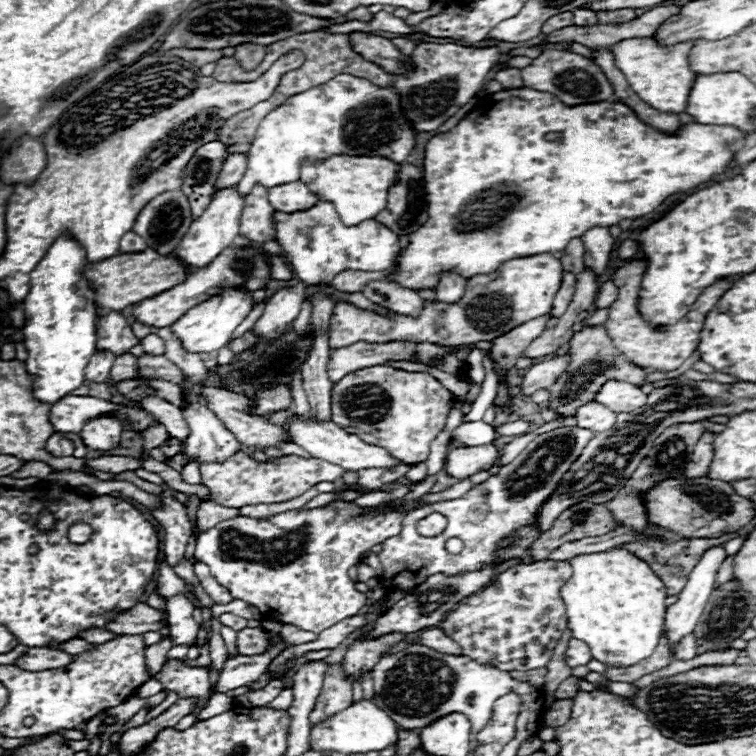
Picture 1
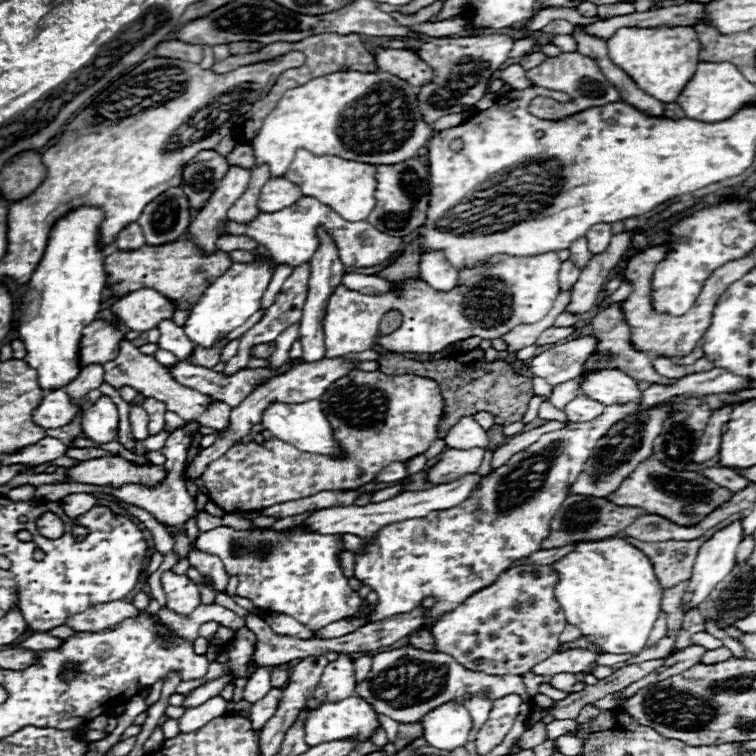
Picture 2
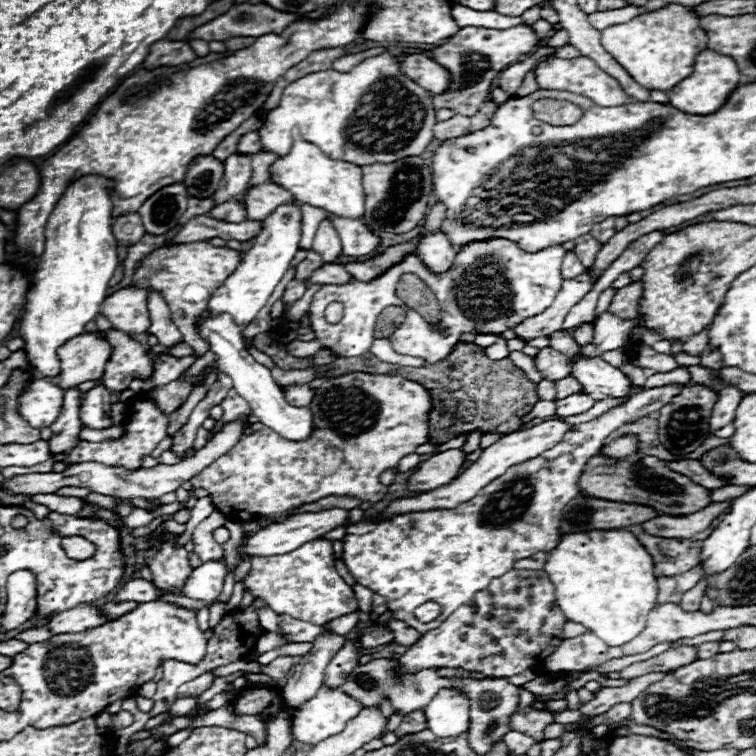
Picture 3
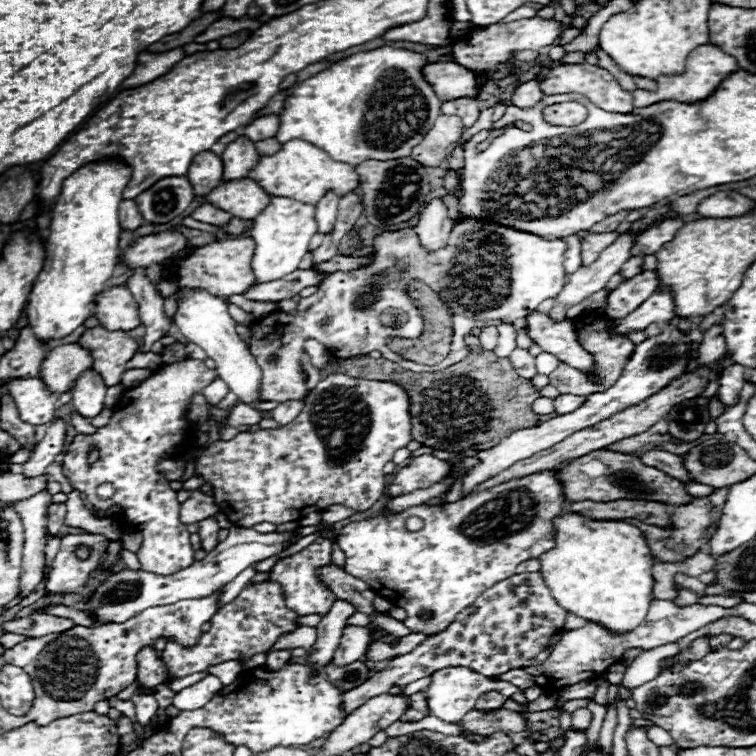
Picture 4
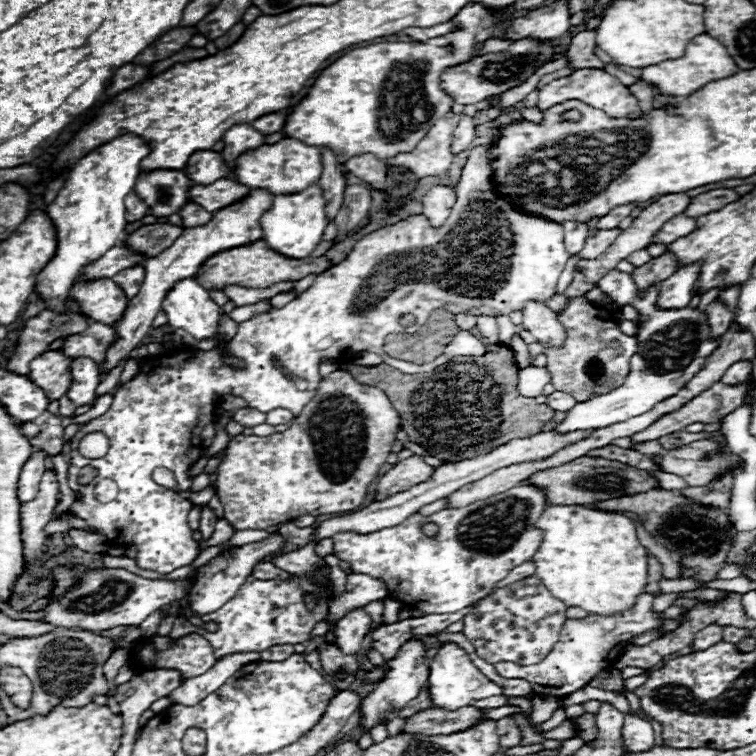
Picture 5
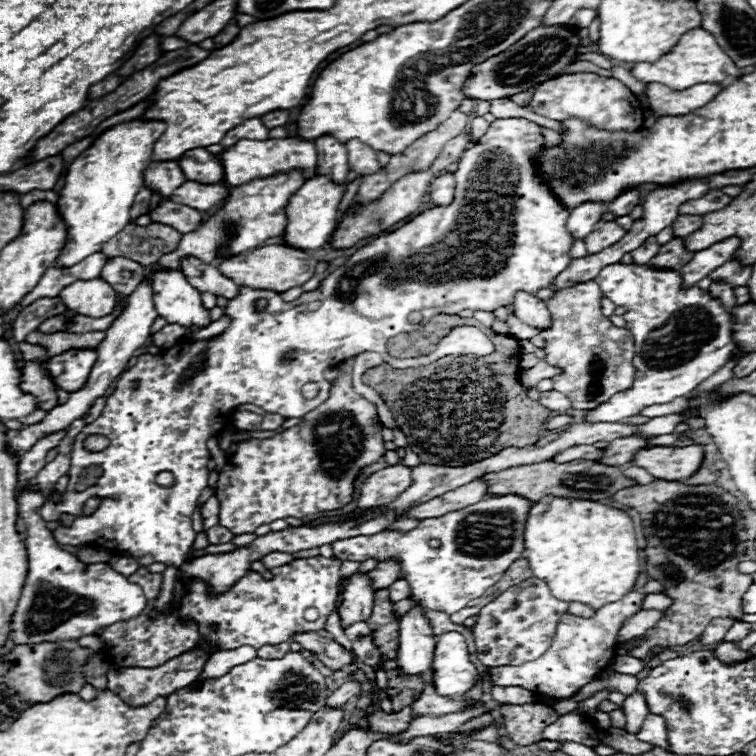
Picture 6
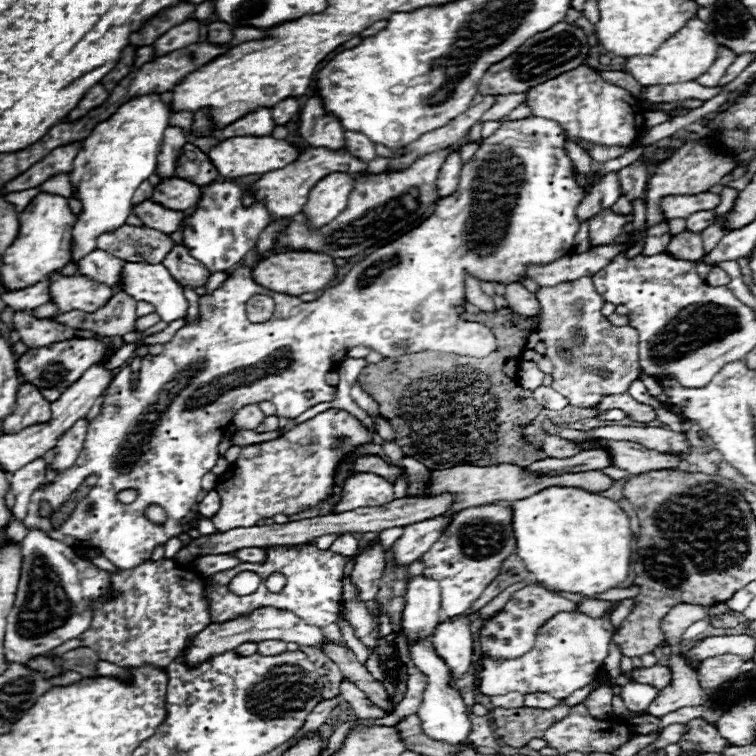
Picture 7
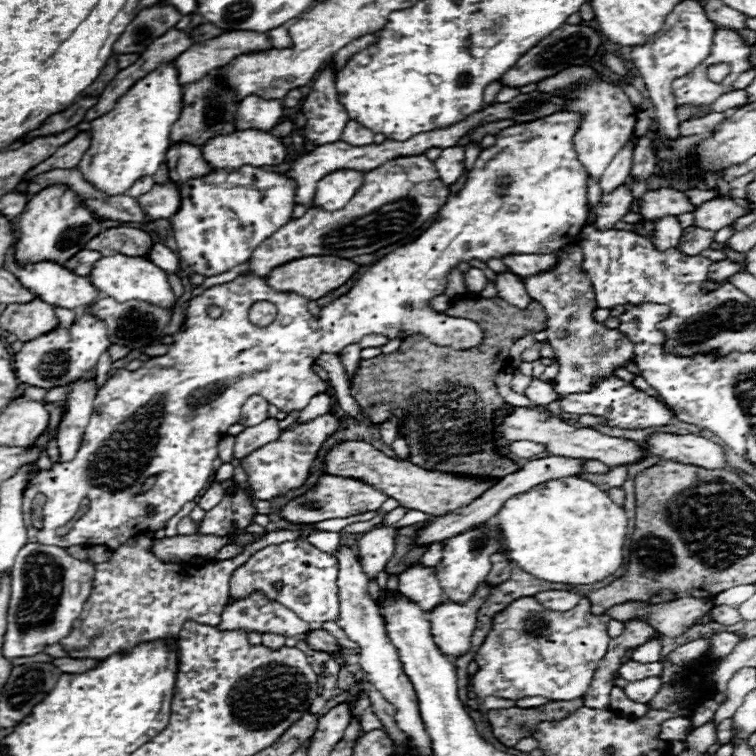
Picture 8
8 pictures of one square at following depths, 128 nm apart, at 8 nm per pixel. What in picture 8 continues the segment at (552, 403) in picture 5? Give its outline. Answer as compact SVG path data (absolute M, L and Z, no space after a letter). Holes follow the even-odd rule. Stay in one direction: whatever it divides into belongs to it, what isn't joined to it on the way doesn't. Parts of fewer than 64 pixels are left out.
M532 378L528 388L524 390L524 396L528 400L532 400L534 404L550 404L554 400L558 400L558 394L552 390L552 386L548 382L542 382L538 378Z

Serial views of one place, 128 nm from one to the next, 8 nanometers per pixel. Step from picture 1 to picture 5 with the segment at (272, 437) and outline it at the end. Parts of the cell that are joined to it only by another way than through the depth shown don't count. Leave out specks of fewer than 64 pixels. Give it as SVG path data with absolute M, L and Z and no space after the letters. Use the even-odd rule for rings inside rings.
M94 322L86 332L78 336L66 336L60 352L70 358L78 358L78 356L92 358L98 366L102 366L104 354L112 342L114 342L114 328Z

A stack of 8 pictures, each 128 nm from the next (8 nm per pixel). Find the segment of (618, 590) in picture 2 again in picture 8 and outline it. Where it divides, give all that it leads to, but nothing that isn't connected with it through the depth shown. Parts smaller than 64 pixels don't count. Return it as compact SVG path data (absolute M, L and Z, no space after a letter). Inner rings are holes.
M570 476L538 484L524 496L512 496L510 500L506 500L496 518L510 560L514 560L522 570L526 570L534 578L564 584L590 584L606 578L622 566L622 548L628 524L626 512L608 498L608 492L600 490L584 478Z

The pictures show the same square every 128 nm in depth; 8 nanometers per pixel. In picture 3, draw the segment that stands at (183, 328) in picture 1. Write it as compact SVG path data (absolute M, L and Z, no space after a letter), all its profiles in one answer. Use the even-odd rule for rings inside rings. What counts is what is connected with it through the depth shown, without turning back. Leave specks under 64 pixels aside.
M296 200L284 204L282 208L276 208L274 214L266 216L266 220L262 220L262 232L254 238L254 246L246 252L244 260L240 262L236 272L226 280L226 284L214 292L214 296L208 302L208 310L214 314L228 312L236 324L252 322L256 314L264 308L266 300L270 298L276 284L282 280L282 276L290 268L290 262L300 250L300 238L302 238L300 222L302 212L300 202Z

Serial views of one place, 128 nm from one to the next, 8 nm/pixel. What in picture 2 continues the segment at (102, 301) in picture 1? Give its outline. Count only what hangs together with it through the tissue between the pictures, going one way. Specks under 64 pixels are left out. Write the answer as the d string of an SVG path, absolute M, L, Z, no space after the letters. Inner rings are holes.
M182 238L176 240L174 244L162 244L162 248L154 246L142 246L138 252L114 252L106 258L106 272L108 272L108 282L114 290L114 296L120 298L128 292L140 290L140 288L152 288L166 296L170 302L174 302L174 316L172 320L182 326L190 314L190 308L198 304L198 298L218 276L222 276L228 268L232 266L232 260L228 252L212 252L206 256L196 244L190 244L190 240Z

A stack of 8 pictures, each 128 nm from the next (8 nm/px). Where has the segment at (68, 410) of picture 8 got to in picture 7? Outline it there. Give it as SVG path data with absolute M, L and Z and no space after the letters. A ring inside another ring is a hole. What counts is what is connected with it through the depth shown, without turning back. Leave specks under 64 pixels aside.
M78 420L78 424L74 424L70 430L64 432L62 440L58 440L58 444L54 446L54 460L52 460L52 468L54 470L66 470L70 466L74 466L80 450L82 450L82 444L84 444L84 438L86 438L86 428L88 428L88 420Z

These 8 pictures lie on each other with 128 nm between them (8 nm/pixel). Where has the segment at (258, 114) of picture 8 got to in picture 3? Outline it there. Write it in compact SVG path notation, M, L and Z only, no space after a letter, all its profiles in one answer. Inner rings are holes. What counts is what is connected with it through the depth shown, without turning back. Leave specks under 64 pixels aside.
M230 154L224 160L224 176L222 176L222 184L218 186L218 192L214 194L214 204L228 202L230 198L242 194L250 182L250 178L252 178L250 156Z

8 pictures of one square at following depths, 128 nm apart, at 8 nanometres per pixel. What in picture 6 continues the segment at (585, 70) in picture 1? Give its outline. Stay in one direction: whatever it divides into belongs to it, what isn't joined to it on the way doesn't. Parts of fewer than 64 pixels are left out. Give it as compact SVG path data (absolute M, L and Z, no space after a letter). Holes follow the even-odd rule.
M576 72L576 74L562 74L558 78L546 80L536 86L534 96L530 100L532 112L562 122L568 116L586 120L588 124L600 130L628 130L636 132L644 124L644 110L640 100L630 92L626 84L616 78L604 78L592 72Z

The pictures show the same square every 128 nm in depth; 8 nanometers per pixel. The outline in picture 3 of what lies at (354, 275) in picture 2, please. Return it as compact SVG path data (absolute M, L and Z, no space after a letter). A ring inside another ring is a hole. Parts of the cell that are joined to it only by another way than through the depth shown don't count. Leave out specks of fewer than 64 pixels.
M324 264L316 272L310 274L308 284L344 284L352 276L340 264Z

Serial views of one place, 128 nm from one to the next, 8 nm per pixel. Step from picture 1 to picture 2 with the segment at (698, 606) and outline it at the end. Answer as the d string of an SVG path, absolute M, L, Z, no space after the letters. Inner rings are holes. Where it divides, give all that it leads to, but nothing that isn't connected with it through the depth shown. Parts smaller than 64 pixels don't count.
M742 520L718 530L698 550L696 564L692 568L690 586L682 598L684 606L698 606L714 586L736 566L736 548L742 540Z

